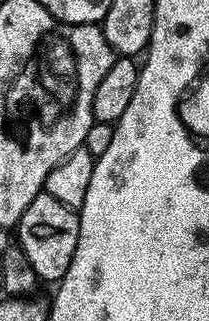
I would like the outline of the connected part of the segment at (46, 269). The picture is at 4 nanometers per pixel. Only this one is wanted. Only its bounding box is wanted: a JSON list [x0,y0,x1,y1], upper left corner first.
[16,193,80,284]

